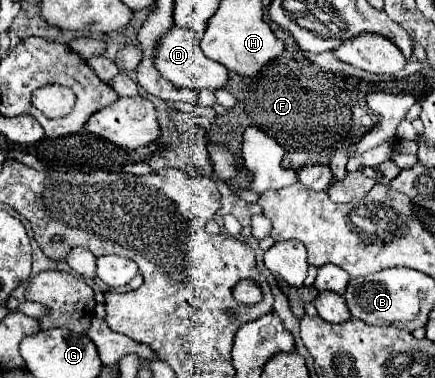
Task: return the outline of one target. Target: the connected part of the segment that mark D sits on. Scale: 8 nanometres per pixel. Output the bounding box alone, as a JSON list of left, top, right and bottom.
[154,26,228,90]

